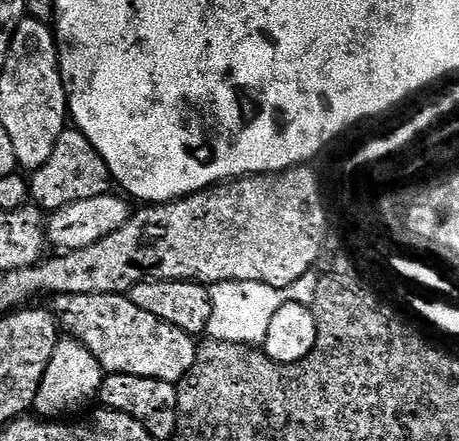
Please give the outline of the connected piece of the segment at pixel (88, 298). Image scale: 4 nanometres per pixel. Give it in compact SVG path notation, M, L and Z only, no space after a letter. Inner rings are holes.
M98 292L90 295L59 295L54 301L53 310L60 316L61 330L81 342L98 358L103 368L111 372L163 379L177 384L184 374L183 369L190 368L196 361L198 343L195 336L158 319L125 294ZM162 362L171 363L174 367L165 367Z

